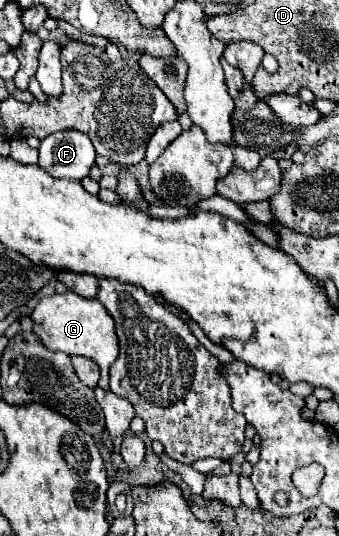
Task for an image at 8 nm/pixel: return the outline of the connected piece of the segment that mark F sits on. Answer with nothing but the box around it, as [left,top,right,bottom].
[38,131,96,179]

